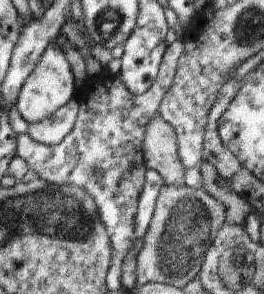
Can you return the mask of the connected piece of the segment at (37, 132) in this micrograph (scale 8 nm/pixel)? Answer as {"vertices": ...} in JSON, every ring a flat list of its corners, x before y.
{"vertices":[[76,97,70,99,62,109,54,111,52,117,48,117,39,123,30,124,27,135,38,143,46,146,56,146,70,134,74,123,78,118,80,103]]}

